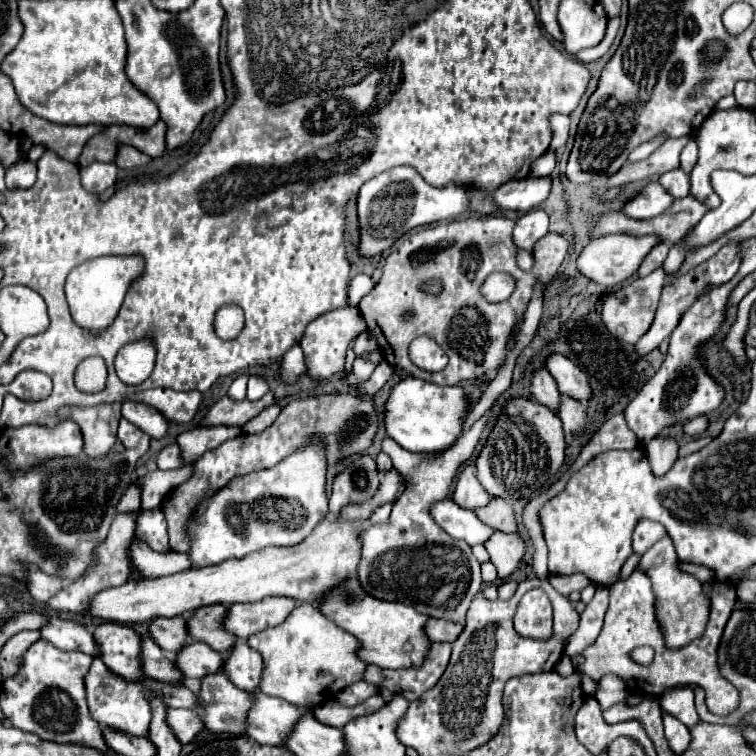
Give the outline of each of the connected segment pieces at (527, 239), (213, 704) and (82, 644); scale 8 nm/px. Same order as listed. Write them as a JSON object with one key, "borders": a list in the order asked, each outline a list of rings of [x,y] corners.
{"borders":[[[[533,209],[516,220],[514,244],[522,250],[532,250],[534,244],[549,232],[549,217],[545,211]]],[[[208,674],[200,682],[198,702],[204,706],[204,728],[212,732],[242,734],[246,728],[244,718],[250,708],[250,698],[244,690],[238,690],[226,674]]],[[[50,616],[48,624],[44,624],[38,632],[40,632],[40,640],[46,640],[60,650],[82,650],[90,656],[98,656],[90,630],[80,622]]]]}

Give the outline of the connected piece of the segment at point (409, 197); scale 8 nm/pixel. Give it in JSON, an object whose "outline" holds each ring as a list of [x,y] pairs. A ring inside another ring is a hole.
{"outline":[[[396,166],[388,172],[378,174],[362,186],[358,192],[358,220],[360,220],[360,248],[358,252],[366,258],[378,256],[388,250],[400,236],[416,226],[434,224],[440,220],[458,218],[470,212],[472,188],[458,182],[446,186],[430,186],[412,166]]]}

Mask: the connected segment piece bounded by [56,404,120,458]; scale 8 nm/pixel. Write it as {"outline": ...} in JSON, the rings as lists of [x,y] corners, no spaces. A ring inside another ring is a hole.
{"outline":[[[98,404],[90,408],[70,406],[66,410],[62,406],[56,416],[60,420],[72,420],[80,426],[84,434],[84,454],[88,458],[100,458],[112,450],[120,420],[118,404]]]}

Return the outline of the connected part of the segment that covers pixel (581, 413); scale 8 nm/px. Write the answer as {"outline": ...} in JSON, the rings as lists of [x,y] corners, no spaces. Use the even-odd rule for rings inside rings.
{"outline":[[[562,396],[560,406],[558,406],[558,416],[566,432],[578,432],[582,430],[584,420],[586,420],[586,406],[570,396]]]}

